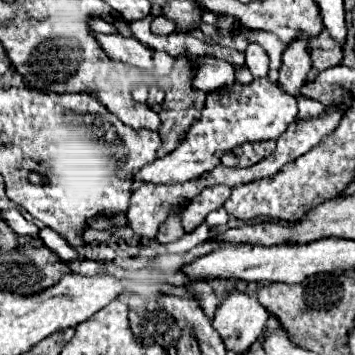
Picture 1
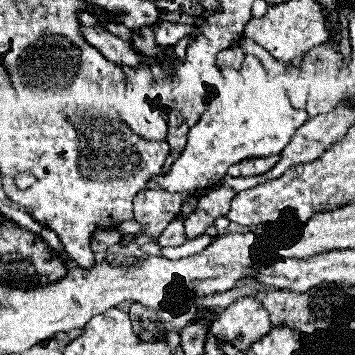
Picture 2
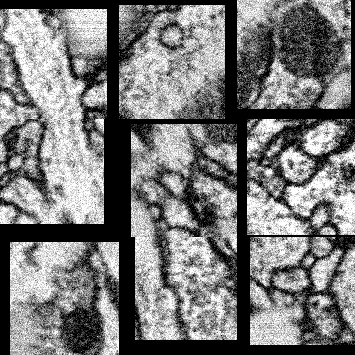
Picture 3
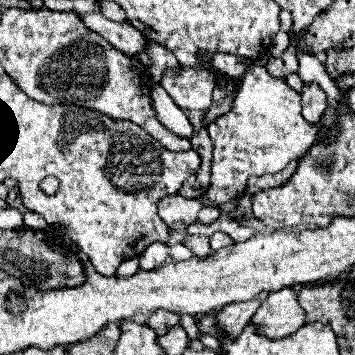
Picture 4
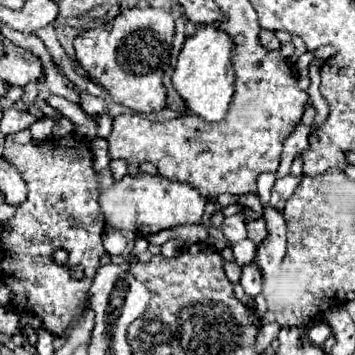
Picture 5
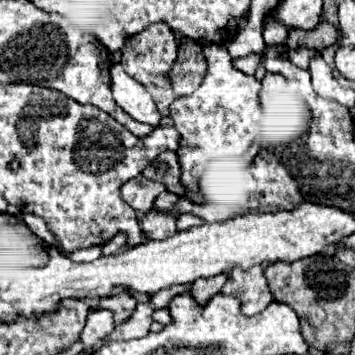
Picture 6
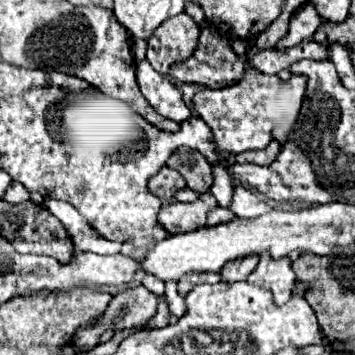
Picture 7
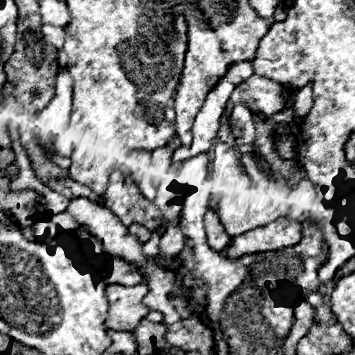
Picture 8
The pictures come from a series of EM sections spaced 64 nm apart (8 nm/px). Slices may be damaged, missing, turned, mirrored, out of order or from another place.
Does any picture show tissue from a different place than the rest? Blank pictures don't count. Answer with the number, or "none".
5

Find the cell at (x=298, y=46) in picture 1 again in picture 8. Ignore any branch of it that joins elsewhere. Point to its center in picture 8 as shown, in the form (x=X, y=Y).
(x=283, y=232)

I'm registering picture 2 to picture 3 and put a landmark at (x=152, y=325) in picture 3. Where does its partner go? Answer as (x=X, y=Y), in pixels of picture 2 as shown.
(x=346, y=238)

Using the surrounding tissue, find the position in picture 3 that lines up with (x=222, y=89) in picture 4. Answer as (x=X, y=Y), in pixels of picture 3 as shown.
(x=298, y=195)

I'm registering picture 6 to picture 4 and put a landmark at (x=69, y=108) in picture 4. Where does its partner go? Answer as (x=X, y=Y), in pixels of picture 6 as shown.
(x=32, y=88)

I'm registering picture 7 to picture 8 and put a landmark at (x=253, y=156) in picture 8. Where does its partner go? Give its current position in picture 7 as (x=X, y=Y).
(x=216, y=77)

